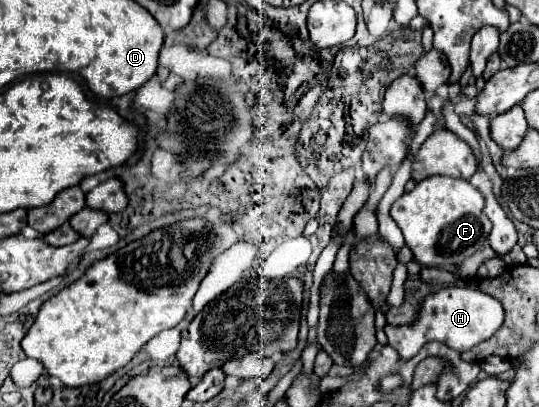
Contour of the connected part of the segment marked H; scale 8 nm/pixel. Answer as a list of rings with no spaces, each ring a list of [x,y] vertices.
[[[444,287],[438,293],[428,295],[424,299],[420,315],[410,325],[387,323],[384,332],[390,345],[400,353],[402,359],[412,359],[422,349],[422,345],[430,341],[444,343],[458,353],[472,349],[474,345],[492,337],[502,325],[502,321],[504,321],[504,309],[498,299],[466,287]]]

